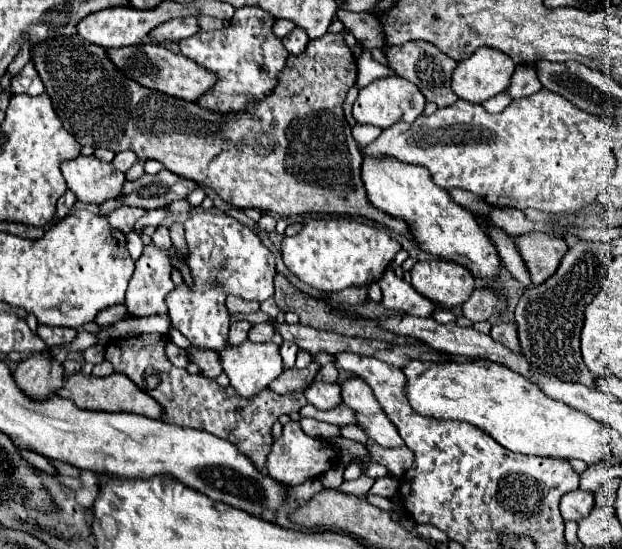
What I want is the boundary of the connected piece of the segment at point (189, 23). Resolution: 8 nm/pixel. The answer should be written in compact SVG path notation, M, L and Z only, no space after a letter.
M177 17L177 19L171 19L155 29L149 31L149 37L151 41L159 41L161 45L167 45L167 43L177 43L181 39L187 39L189 35L197 33L199 27L197 27L197 17Z

